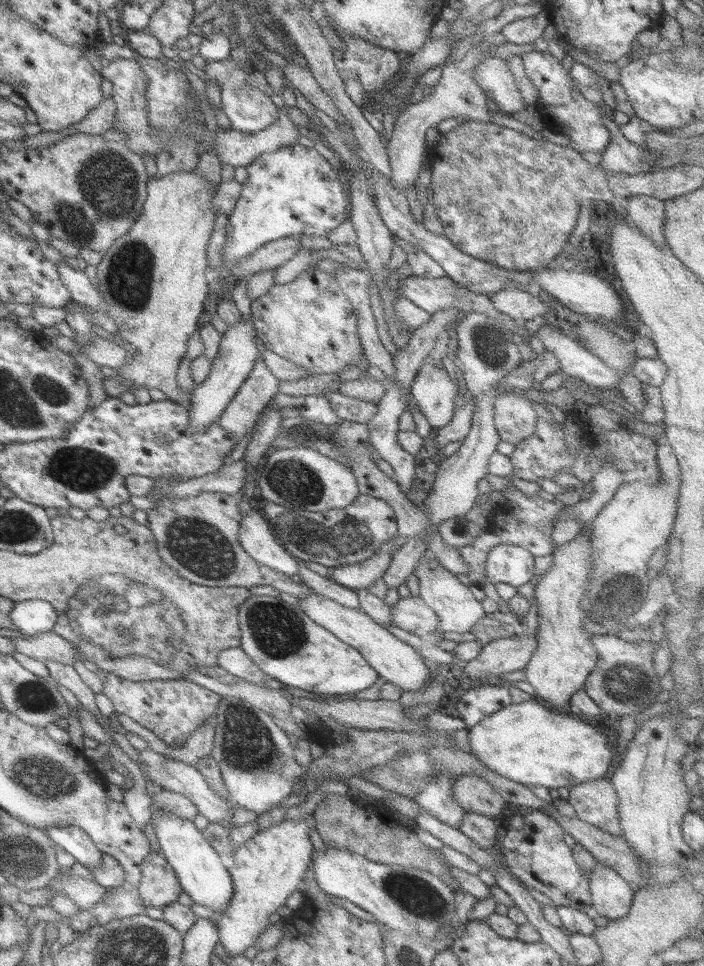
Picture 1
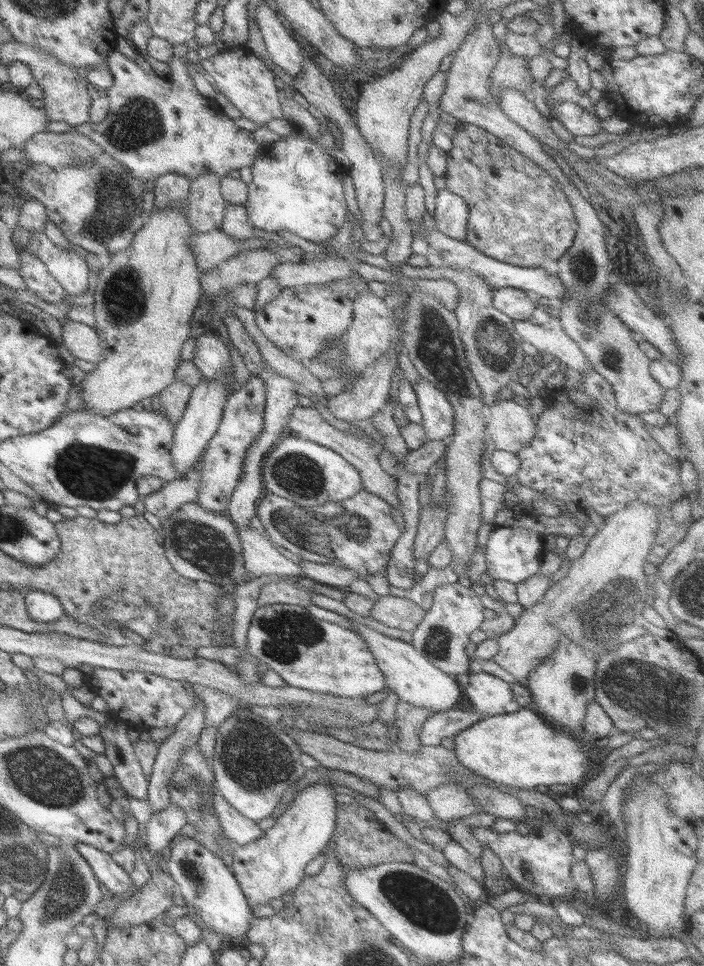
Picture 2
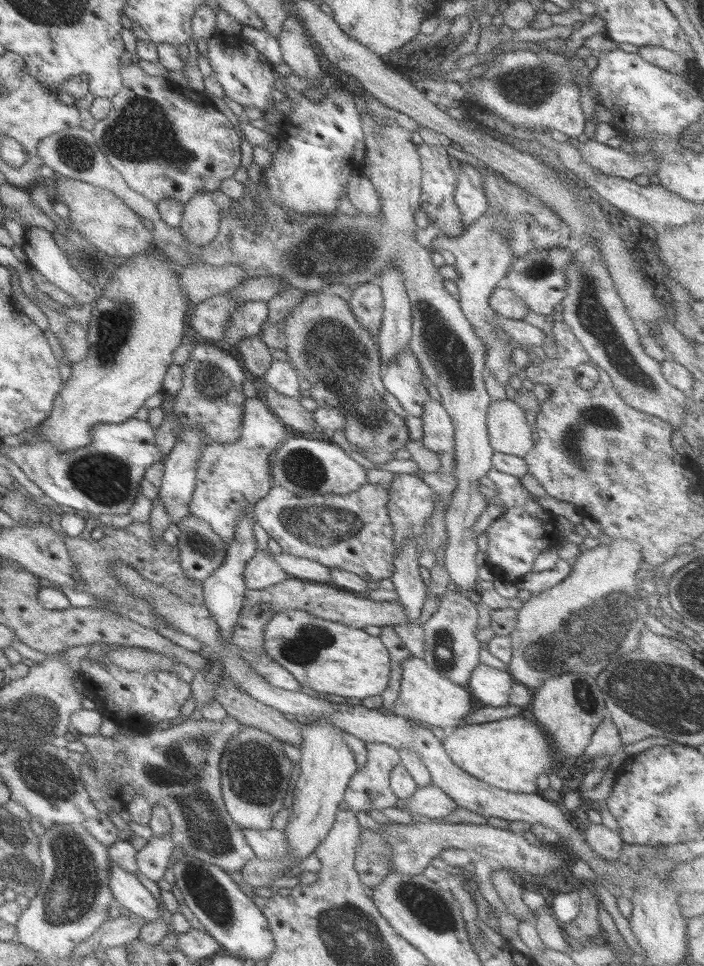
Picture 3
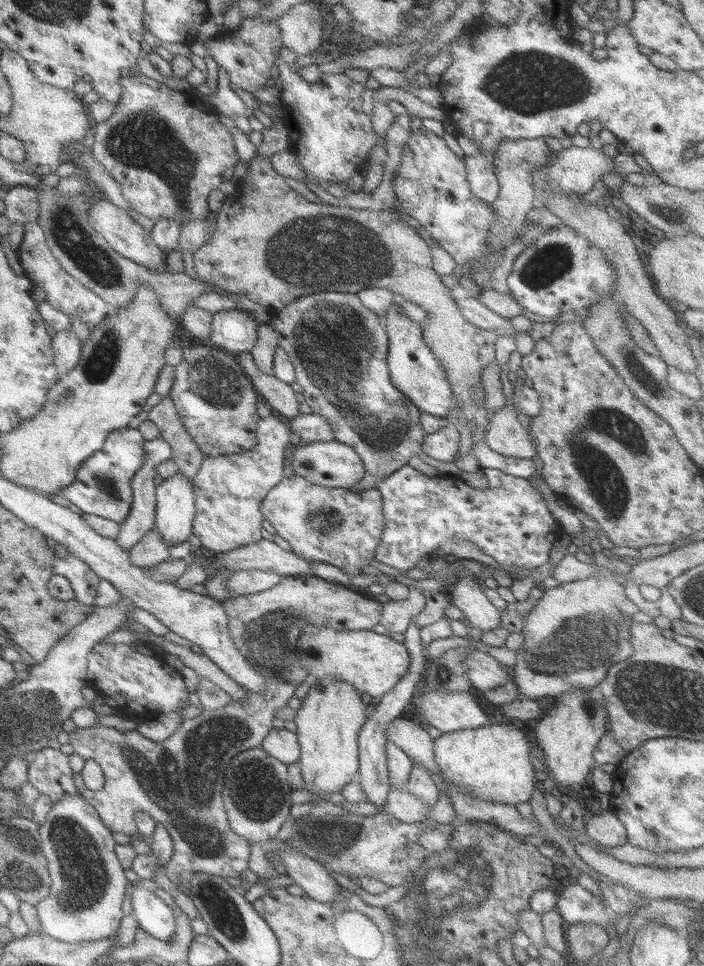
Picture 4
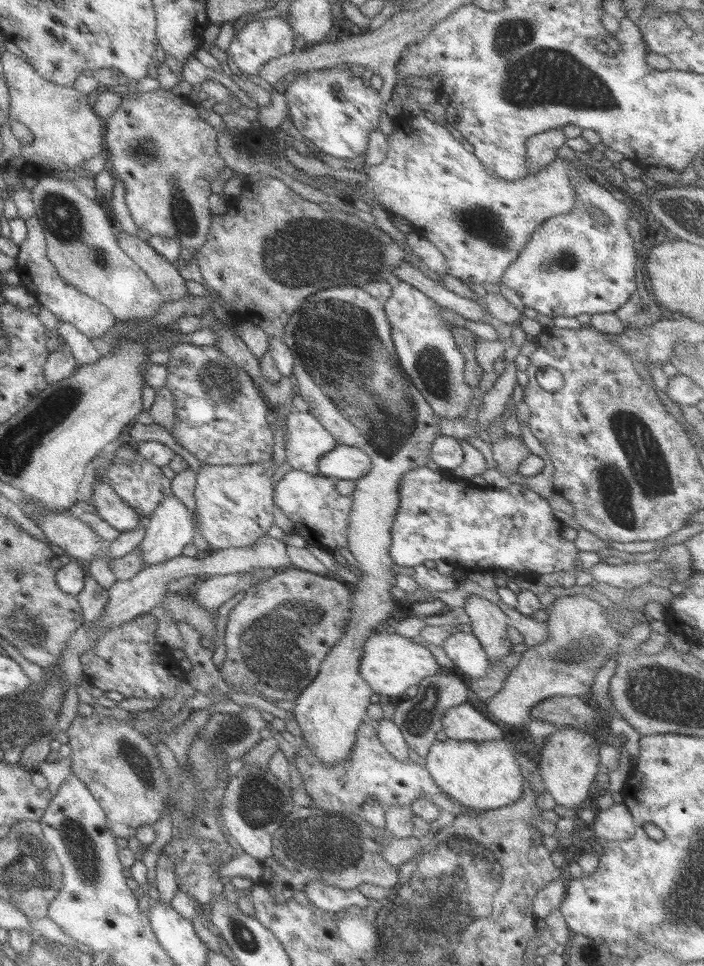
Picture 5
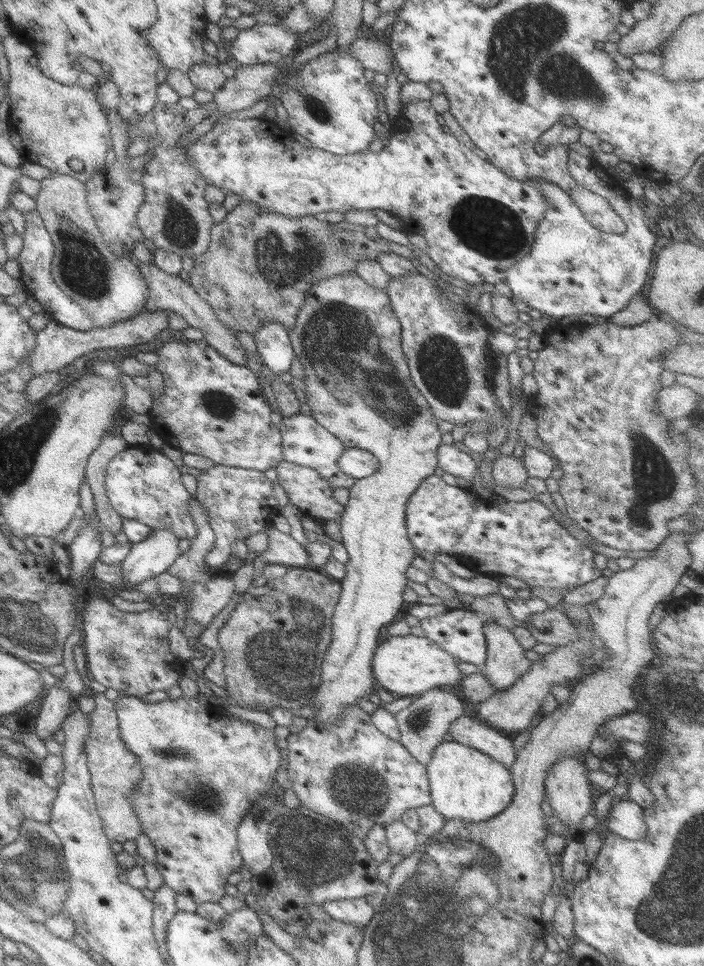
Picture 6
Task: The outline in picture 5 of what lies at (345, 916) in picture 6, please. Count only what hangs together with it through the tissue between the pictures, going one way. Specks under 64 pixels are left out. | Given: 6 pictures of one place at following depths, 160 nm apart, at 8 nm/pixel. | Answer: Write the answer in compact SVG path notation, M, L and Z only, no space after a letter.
M312 880L304 886L308 902L323 912L341 912L350 907L366 908L369 905L357 889L343 890L335 888L322 880Z

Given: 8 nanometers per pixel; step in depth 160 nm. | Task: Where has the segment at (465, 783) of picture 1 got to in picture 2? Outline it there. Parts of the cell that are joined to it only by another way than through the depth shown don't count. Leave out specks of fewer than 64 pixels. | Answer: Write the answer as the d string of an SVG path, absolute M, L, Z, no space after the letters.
M445 782L428 790L424 797L439 821L448 822L480 812L470 794L458 784Z

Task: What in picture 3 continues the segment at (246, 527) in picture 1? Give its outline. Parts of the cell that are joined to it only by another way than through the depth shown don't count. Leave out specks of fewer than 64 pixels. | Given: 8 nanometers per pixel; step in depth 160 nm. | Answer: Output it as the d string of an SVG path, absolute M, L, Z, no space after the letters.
M256 548L254 555L246 562L243 581L248 590L261 590L288 579L281 567L275 564L267 550Z

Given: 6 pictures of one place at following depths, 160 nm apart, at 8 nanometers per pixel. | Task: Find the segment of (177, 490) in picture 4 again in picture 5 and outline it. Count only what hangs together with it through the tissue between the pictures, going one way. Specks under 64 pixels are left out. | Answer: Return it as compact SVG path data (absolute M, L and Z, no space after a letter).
M173 494L165 497L149 515L137 546L142 566L161 564L181 555L183 546L191 542L194 532L193 521L183 503L177 501Z

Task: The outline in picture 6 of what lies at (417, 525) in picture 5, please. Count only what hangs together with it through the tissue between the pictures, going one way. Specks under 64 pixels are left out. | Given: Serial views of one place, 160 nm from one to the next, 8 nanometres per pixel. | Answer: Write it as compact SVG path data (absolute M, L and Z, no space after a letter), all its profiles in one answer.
M434 475L425 477L419 483L419 487L407 499L403 516L405 534L417 554L421 551L449 555L479 575L513 576L529 588L551 588L560 590L563 594L602 575L593 564L594 552L590 547L571 537L553 520L552 513L537 500L505 501L501 505L492 506L489 500L469 497L467 493L456 486L447 486L440 477Z

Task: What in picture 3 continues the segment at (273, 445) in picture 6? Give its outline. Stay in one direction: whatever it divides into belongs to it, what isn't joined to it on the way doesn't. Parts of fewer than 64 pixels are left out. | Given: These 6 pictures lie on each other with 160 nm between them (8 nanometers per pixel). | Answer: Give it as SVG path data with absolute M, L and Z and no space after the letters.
M210 342L197 343L180 369L180 389L172 398L172 414L176 422L182 428L196 428L203 435L203 446L211 442L233 442L239 439L245 399L241 388L246 376L239 362Z

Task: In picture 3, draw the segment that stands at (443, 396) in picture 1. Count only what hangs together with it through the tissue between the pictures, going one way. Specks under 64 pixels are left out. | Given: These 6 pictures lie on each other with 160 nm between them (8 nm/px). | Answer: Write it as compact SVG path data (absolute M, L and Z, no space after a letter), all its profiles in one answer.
M430 398L423 405L422 436L420 439L423 448L433 452L450 453L453 451L453 427L449 415L439 402Z

